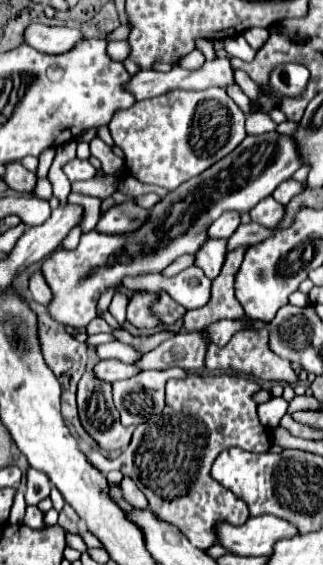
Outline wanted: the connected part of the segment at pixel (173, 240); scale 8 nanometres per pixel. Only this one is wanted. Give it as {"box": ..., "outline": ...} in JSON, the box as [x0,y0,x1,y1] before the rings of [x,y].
{"box":[41,131,303,329],"outline":[[[267,131],[261,135],[247,135],[227,157],[223,157],[219,163],[215,163],[213,167],[209,167],[207,171],[203,171],[201,175],[181,183],[177,189],[169,191],[159,203],[155,203],[149,209],[149,217],[147,221],[137,229],[137,231],[129,231],[129,233],[117,233],[117,235],[105,235],[99,233],[97,229],[83,233],[81,235],[81,243],[77,249],[69,251],[59,247],[57,251],[53,251],[41,267],[41,273],[53,293],[53,299],[45,305],[47,313],[51,315],[51,319],[55,319],[59,325],[65,327],[73,327],[73,329],[83,329],[91,319],[97,317],[97,299],[101,297],[101,293],[105,293],[109,287],[117,289],[121,287],[123,277],[129,275],[147,275],[147,273],[161,273],[167,265],[171,265],[179,255],[191,255],[197,251],[197,247],[201,247],[201,241],[207,239],[205,231],[209,229],[209,223],[213,223],[223,211],[249,211],[251,207],[255,207],[261,199],[269,197],[279,183],[283,183],[285,179],[289,179],[299,167],[303,165],[301,161],[301,153],[299,147],[293,139],[293,135],[281,135],[277,131]]]}

